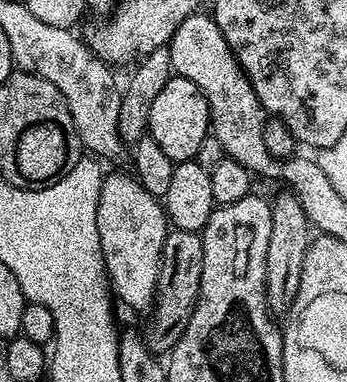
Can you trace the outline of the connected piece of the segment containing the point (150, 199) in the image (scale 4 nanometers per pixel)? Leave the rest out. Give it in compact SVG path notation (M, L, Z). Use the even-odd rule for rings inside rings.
M123 170L112 171L104 175L97 202L97 234L103 251L105 276L118 299L120 296L131 308L147 310L155 303L155 289L159 286L159 267L169 231L169 221L166 212L163 211L160 197L149 194L149 190L145 190L134 175Z

